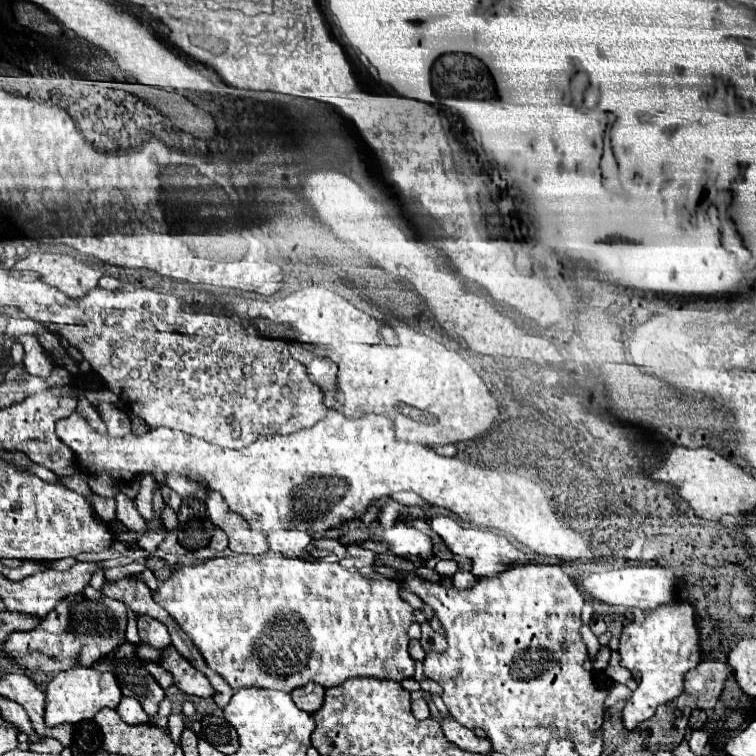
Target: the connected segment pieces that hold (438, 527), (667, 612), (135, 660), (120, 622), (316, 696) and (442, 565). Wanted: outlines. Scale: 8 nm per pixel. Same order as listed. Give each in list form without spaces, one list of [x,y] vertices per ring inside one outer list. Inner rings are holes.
[[[444,514],[434,516],[430,520],[430,526],[446,542],[446,546],[450,548],[452,554],[472,560],[472,566],[474,566],[472,574],[476,578],[480,578],[480,576],[498,576],[498,574],[502,574],[502,572],[506,572],[510,568],[522,568],[522,566],[534,562],[534,558],[536,558],[534,552],[524,552],[524,550],[516,548],[512,542],[508,542],[506,536],[502,536],[498,532],[492,532],[492,530],[462,528],[458,524],[458,520],[452,518],[452,516],[444,516]]]
[[[688,602],[664,604],[648,612],[642,624],[628,624],[620,636],[620,666],[638,674],[638,688],[624,702],[622,722],[626,730],[648,720],[656,708],[684,692],[684,676],[700,662],[696,612]]]
[[[130,642],[120,644],[116,652],[100,658],[94,668],[98,672],[112,672],[118,678],[124,696],[140,698],[148,716],[158,712],[158,702],[164,698],[164,690],[152,676],[148,676],[148,672],[144,672],[142,660],[136,656]]]
[[[86,586],[84,592],[76,596],[62,598],[52,612],[48,612],[40,624],[28,632],[12,632],[4,642],[6,656],[16,662],[20,668],[28,670],[42,670],[42,672],[60,672],[72,666],[92,666],[104,652],[112,652],[120,640],[126,640],[126,604],[114,598],[108,598],[102,590],[94,586]]]
[[[306,684],[292,690],[292,700],[296,706],[300,706],[304,712],[314,714],[324,704],[324,688],[320,684]]]
[[[438,560],[436,568],[434,568],[441,577],[450,578],[452,574],[458,570],[458,564],[454,560]]]

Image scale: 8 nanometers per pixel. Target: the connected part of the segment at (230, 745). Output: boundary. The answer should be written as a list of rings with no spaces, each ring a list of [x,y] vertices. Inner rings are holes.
[[[222,712],[210,714],[206,716],[202,722],[202,732],[200,738],[208,740],[216,750],[224,752],[224,754],[234,754],[238,752],[240,744],[238,744],[238,734],[236,730],[224,720]]]

